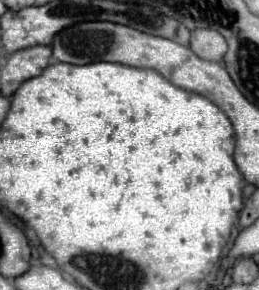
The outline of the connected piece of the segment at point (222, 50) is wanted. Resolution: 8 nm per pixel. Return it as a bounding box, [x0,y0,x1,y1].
[190,29,228,61]

